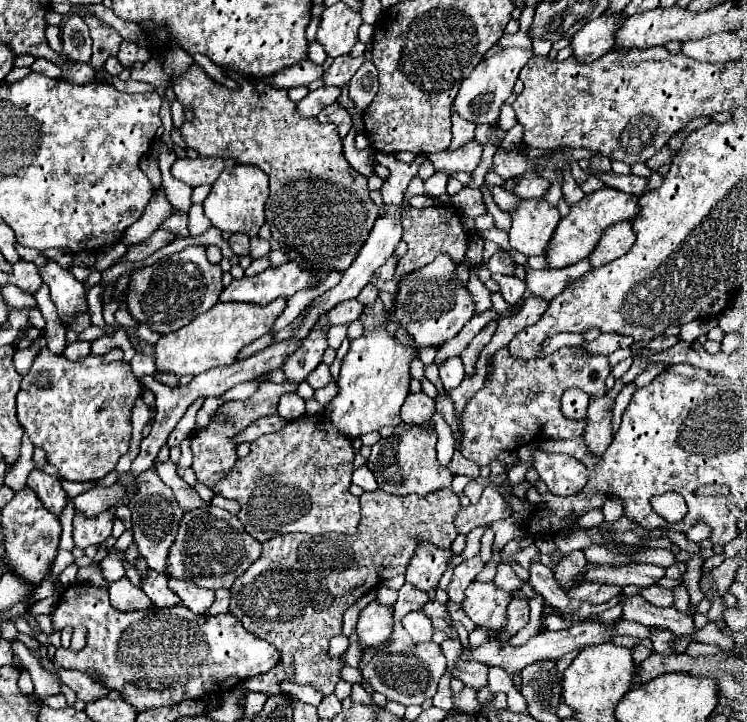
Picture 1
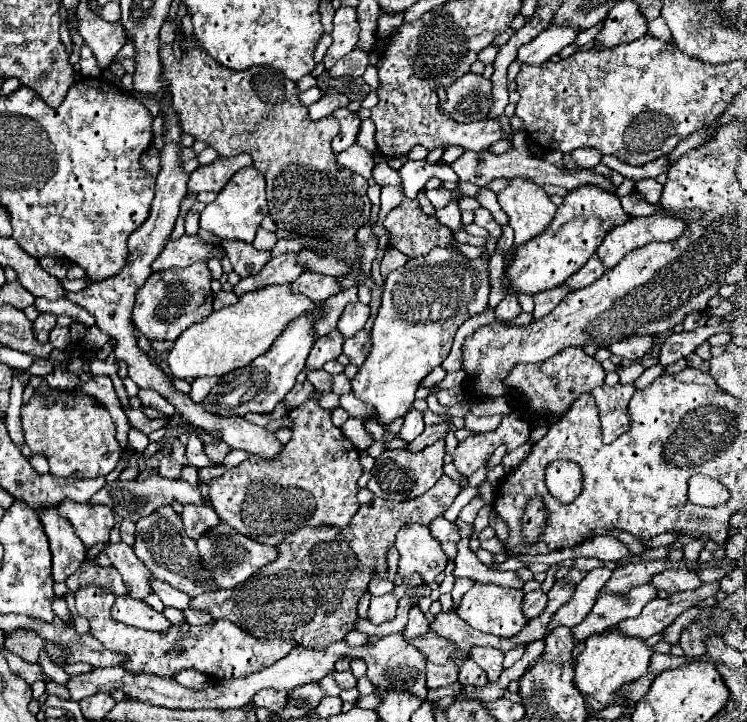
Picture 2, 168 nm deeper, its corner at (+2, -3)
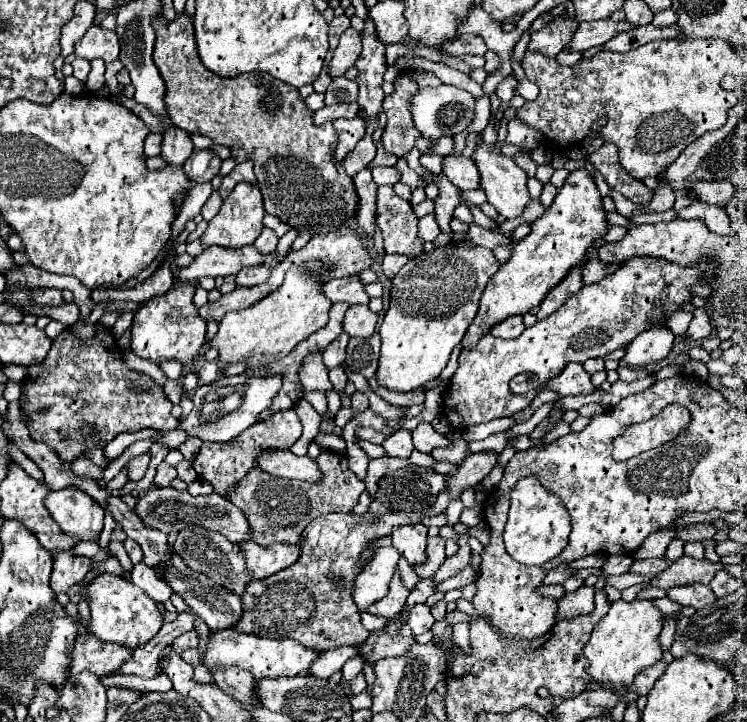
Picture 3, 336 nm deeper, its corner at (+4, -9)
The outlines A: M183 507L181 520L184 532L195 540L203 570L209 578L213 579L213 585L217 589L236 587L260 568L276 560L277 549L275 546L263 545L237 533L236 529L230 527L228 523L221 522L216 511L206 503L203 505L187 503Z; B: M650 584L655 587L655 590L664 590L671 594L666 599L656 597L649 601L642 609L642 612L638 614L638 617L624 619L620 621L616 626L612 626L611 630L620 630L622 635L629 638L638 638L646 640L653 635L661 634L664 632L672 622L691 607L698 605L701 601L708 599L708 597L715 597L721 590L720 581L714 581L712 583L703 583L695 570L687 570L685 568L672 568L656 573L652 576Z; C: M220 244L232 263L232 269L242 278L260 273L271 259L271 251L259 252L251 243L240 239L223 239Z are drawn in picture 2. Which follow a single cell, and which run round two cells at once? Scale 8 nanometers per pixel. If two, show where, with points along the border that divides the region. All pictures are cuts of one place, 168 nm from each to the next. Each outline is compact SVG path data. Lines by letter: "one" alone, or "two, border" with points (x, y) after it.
A: two, border (221, 522), (208, 528), (195, 540)
B: two, border (702, 583), (693, 589), (680, 590), (671, 594)
C: one

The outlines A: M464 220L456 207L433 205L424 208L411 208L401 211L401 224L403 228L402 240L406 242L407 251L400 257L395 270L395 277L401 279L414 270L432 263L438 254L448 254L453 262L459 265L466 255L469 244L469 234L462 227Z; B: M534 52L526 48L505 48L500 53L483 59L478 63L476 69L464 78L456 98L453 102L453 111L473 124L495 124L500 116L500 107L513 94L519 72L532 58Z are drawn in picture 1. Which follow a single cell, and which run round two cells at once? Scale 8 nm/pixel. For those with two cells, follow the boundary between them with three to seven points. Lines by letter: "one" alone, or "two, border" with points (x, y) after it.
A: one
B: one

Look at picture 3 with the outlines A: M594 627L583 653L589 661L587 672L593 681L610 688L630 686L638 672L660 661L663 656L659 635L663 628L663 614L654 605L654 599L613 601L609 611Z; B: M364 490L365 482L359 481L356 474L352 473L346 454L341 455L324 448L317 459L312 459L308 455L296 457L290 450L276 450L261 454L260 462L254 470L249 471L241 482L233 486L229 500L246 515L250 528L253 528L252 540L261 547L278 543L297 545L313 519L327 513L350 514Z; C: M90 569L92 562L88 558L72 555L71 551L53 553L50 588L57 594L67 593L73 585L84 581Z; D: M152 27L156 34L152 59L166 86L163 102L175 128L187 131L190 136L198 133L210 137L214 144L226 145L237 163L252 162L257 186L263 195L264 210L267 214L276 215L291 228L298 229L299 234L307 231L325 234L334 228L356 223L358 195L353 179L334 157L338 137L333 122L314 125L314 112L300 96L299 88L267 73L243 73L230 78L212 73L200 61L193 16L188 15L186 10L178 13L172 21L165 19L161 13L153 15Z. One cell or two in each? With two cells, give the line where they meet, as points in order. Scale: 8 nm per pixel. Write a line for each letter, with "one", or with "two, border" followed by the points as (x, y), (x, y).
A: one
B: two, border (317, 459), (316, 462), (322, 474), (320, 481), (317, 483), (276, 476), (256, 466)
C: one
D: one

